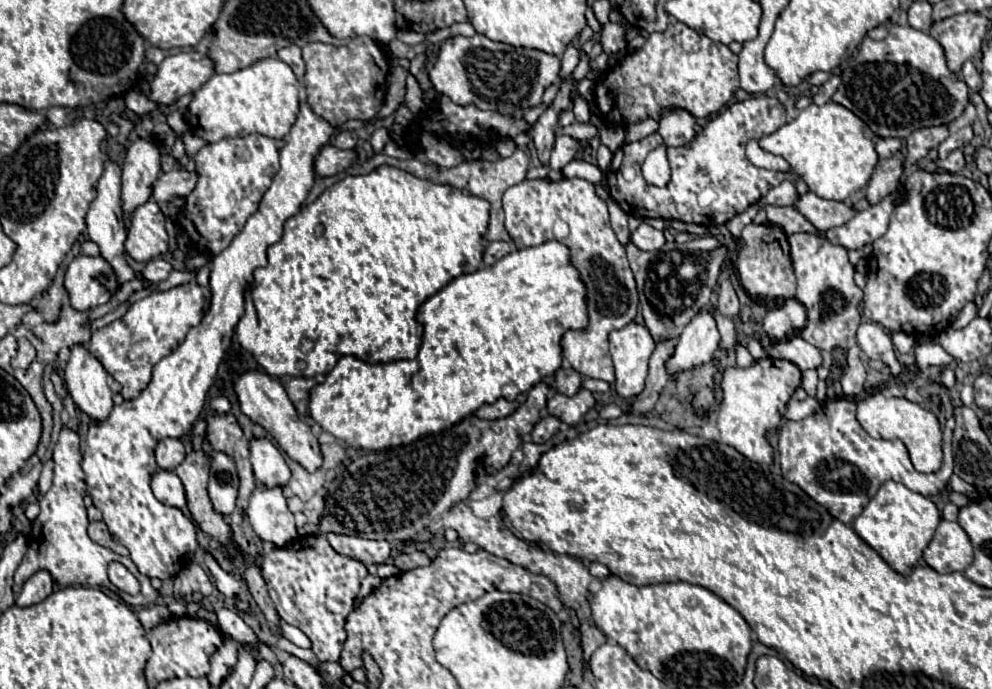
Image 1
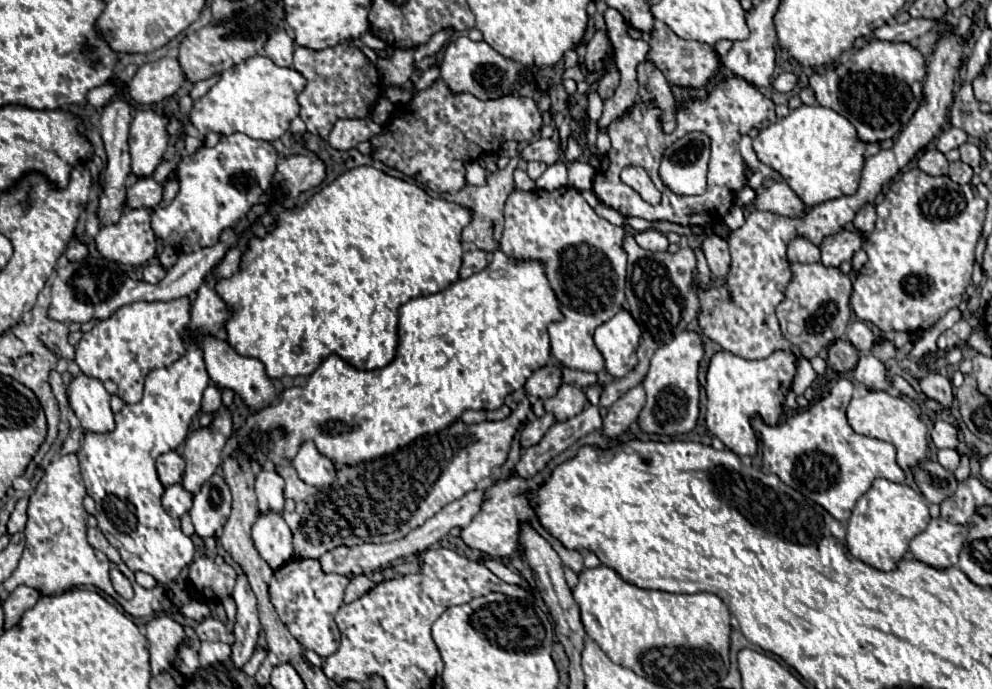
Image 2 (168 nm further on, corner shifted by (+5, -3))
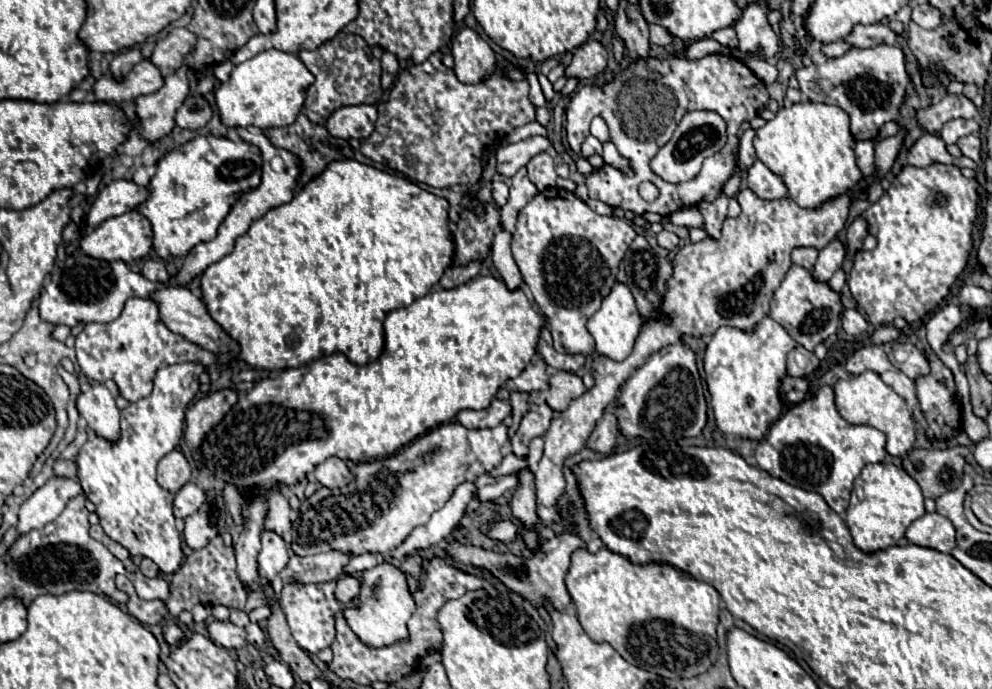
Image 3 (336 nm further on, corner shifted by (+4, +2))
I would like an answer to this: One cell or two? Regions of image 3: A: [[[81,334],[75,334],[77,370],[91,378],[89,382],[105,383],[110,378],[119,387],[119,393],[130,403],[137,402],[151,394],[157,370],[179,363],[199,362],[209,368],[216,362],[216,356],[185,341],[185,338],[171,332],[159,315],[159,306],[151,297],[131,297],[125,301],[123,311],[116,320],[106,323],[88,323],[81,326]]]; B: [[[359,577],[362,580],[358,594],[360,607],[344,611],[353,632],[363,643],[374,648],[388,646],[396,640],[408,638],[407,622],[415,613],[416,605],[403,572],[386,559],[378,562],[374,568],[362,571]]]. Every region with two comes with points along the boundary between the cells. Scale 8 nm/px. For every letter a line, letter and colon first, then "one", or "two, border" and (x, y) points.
A: one
B: one

